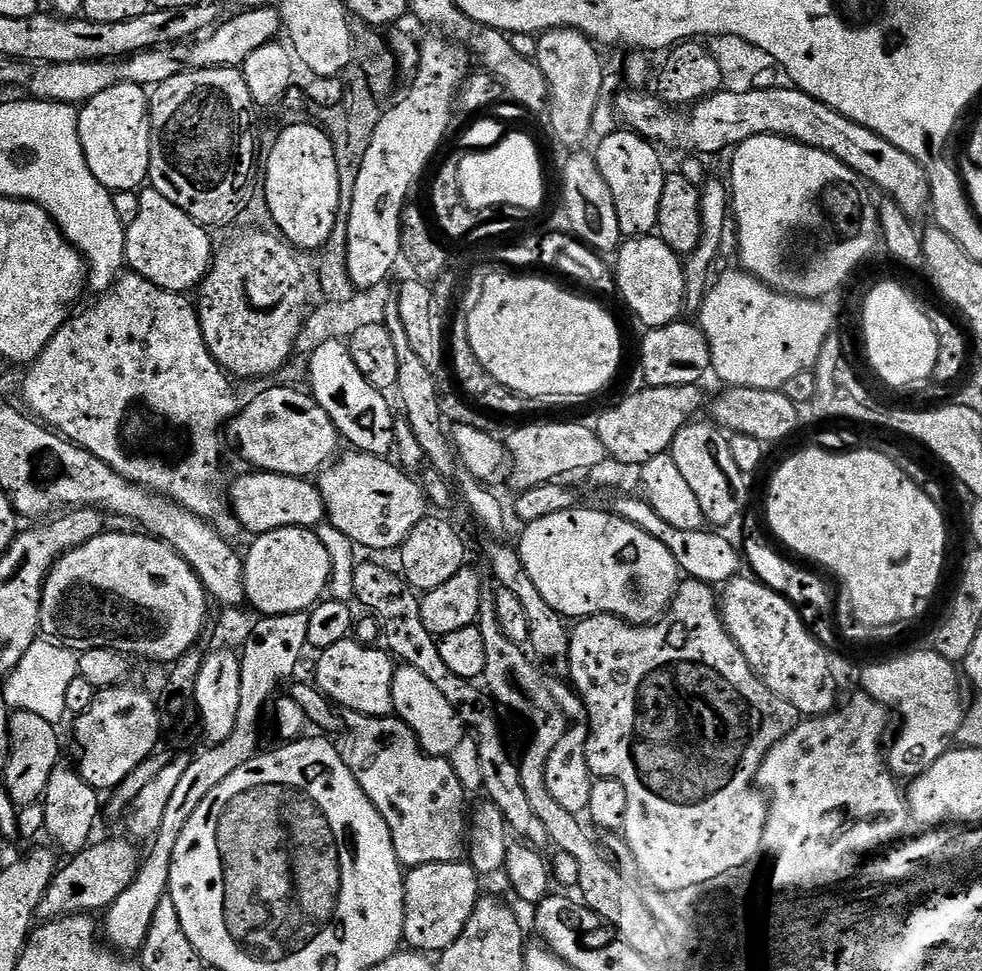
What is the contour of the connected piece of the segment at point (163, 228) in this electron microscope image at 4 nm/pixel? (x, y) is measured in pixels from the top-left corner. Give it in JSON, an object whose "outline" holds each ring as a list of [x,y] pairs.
{"outline":[[[145,187],[139,193],[139,198],[138,218],[134,218],[134,222],[127,225],[124,237],[124,258],[127,267],[142,278],[154,282],[154,286],[171,292],[184,294],[189,291],[187,288],[195,289],[208,275],[208,269],[212,267],[214,259],[214,247],[212,248],[212,240],[208,237],[209,229],[187,216],[178,206],[174,206],[170,198],[162,198],[162,194],[158,194],[154,187]]]}

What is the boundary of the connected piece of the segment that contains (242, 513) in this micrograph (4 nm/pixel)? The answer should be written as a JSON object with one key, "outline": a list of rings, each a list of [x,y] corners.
{"outline":[[[248,470],[245,476],[231,481],[226,492],[236,521],[245,533],[259,534],[279,528],[311,528],[324,524],[326,513],[319,487],[303,476],[287,476],[259,470]]]}

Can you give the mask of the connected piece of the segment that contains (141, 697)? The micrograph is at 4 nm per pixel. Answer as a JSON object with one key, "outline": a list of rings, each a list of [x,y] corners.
{"outline":[[[121,682],[95,693],[92,705],[76,720],[76,744],[80,747],[78,773],[91,788],[115,790],[148,756],[157,751],[162,733],[157,701],[140,688]]]}

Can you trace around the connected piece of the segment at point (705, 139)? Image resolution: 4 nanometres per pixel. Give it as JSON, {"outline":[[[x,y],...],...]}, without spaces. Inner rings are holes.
{"outline":[[[757,86],[748,93],[738,94],[734,90],[721,90],[713,92],[704,100],[698,100],[691,105],[690,110],[677,110],[660,99],[659,95],[647,96],[644,90],[632,90],[632,93],[624,92],[616,100],[616,112],[625,120],[627,127],[633,132],[643,136],[645,140],[652,141],[660,146],[665,144],[668,148],[681,148],[684,152],[701,152],[704,156],[712,156],[715,152],[729,151],[731,146],[742,146],[748,140],[757,138],[779,138],[781,140],[796,140],[799,144],[805,144],[811,148],[820,148],[826,154],[834,154],[838,162],[851,166],[861,178],[861,181],[877,184],[881,193],[892,197],[905,215],[917,218],[923,214],[930,204],[930,186],[926,178],[926,170],[923,163],[917,157],[906,154],[903,148],[886,142],[874,130],[863,128],[858,122],[846,118],[842,113],[836,112],[830,106],[826,106],[821,100],[814,99],[810,94],[800,91],[795,86],[788,88],[763,88]]]}

